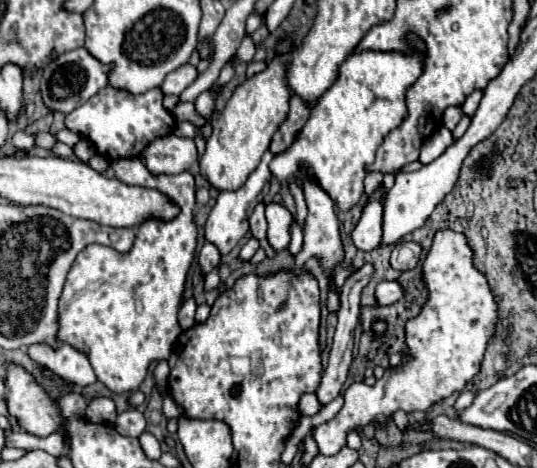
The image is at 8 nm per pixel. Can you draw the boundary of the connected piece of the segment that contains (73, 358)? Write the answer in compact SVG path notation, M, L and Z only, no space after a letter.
M68 343L60 345L58 349L52 349L48 345L32 345L28 347L28 355L75 386L84 388L97 380L86 355L82 355L82 351L70 347Z

